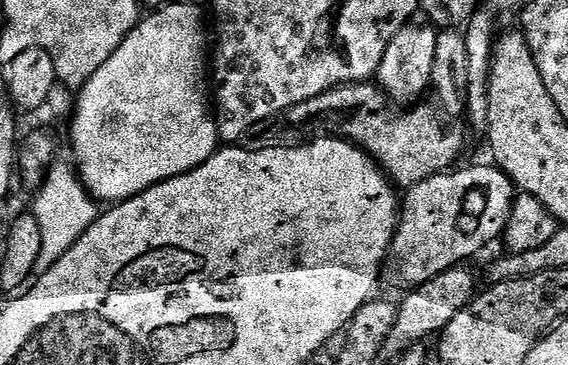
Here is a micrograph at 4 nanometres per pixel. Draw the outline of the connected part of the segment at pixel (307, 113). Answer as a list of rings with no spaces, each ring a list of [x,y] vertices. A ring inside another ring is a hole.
[[[369,82],[343,84],[333,88],[324,97],[296,104],[283,113],[284,119],[313,120],[325,111],[337,112],[329,124],[338,137],[367,153],[381,167],[382,172],[398,189],[408,190],[419,186],[440,172],[448,172],[458,163],[457,159],[465,152],[465,136],[457,128],[445,124],[446,117],[437,106],[418,102],[409,107],[394,106],[387,102],[380,91],[373,92]],[[454,163],[454,164],[453,164]]]

